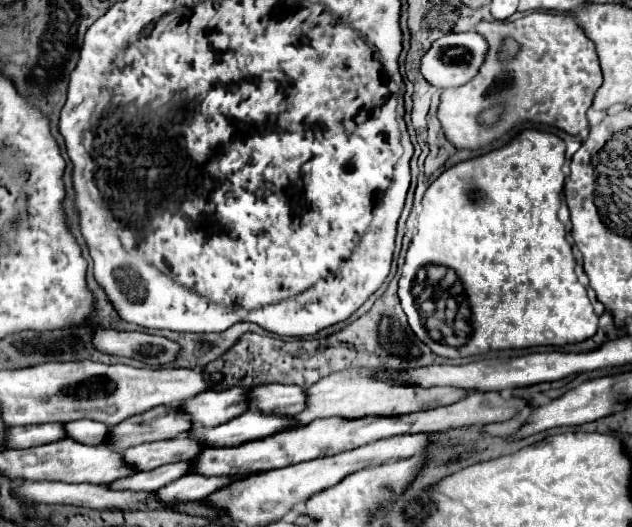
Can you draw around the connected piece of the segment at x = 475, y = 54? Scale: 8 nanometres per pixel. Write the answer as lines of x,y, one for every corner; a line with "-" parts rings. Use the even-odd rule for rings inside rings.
475,31
449,33
449,35
437,39
437,43
433,43
433,47
423,55
423,63
421,63
423,77
439,89
465,85
467,81
471,81
477,75
479,67
485,63
485,55
489,51
489,43
485,43
485,41
487,39
483,39
483,35
477,35

